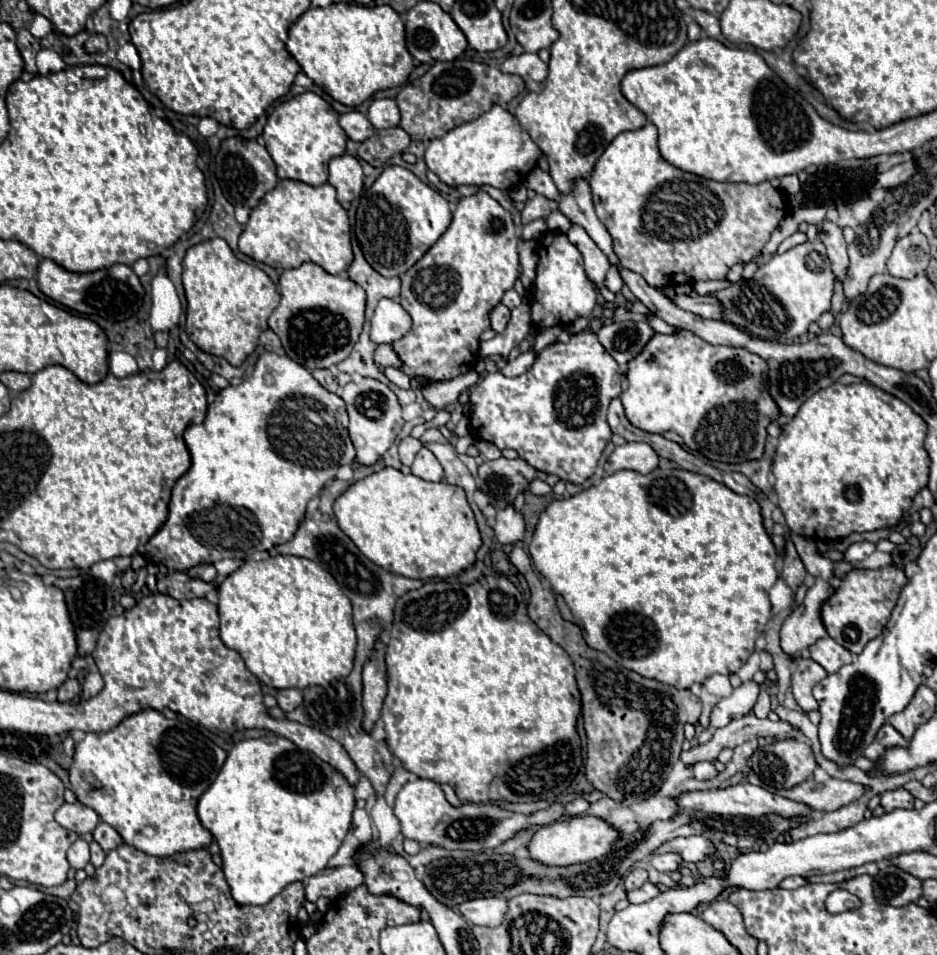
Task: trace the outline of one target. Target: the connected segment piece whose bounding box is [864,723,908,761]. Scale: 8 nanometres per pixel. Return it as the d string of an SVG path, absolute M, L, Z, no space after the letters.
M886 723L886 725L878 731L876 739L872 741L872 745L864 751L864 757L870 759L870 761L878 761L890 747L908 747L908 741L906 741L892 725Z

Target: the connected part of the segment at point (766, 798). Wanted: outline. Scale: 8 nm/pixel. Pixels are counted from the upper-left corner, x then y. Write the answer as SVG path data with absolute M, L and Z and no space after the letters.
M742 781L738 785L732 785L728 789L710 789L710 791L690 791L682 793L678 797L678 805L682 811L704 811L712 815L740 815L740 817L762 817L762 815L780 815L784 819L800 819L800 817L812 817L812 807L790 801L786 797L780 797L776 793L770 793L762 787L750 785L748 781Z

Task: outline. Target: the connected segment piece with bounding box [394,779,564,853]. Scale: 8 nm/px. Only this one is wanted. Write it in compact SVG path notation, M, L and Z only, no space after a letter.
M412 779L408 781L402 791L396 797L394 815L398 817L402 825L402 835L408 839L418 841L420 845L436 845L442 849L460 849L460 851L486 851L502 845L504 841L512 839L516 833L526 831L530 827L542 827L556 823L564 817L564 807L560 803L552 803L552 807L544 811L534 811L530 815L508 811L500 805L476 805L476 803L464 803L460 807L454 807L446 801L442 789L438 783L430 779Z

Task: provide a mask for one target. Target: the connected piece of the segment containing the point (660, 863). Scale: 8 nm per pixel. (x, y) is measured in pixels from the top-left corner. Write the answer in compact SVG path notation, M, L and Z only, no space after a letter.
M664 853L664 855L654 855L650 863L662 873L672 873L682 865L682 857L676 853Z

